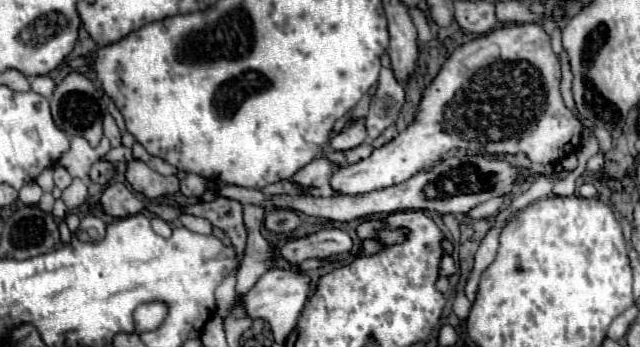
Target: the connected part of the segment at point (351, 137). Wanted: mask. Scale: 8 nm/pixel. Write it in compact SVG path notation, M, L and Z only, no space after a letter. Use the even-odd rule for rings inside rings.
M356 122L356 124L350 124L346 126L334 140L332 140L332 148L334 150L350 150L350 148L356 148L360 144L366 142L366 128L362 122Z

